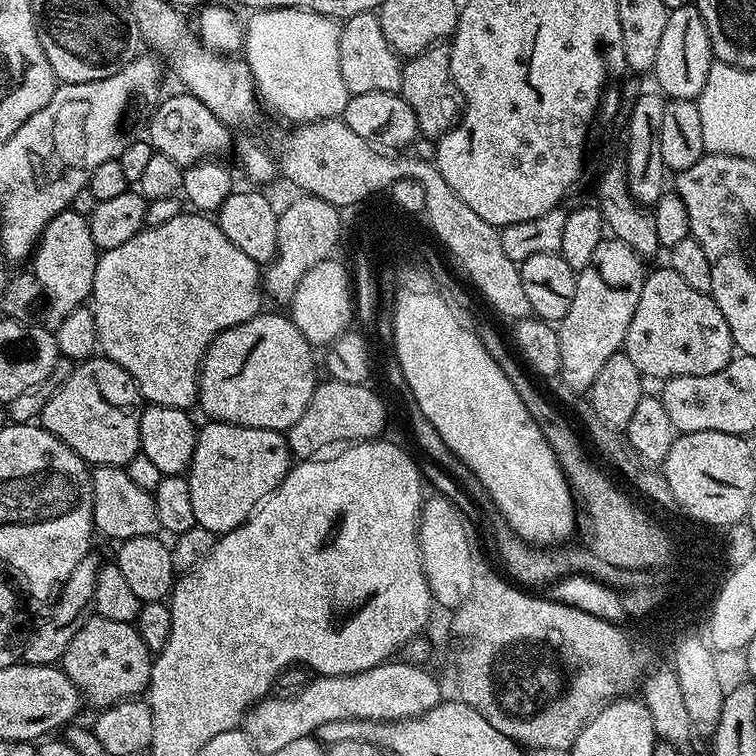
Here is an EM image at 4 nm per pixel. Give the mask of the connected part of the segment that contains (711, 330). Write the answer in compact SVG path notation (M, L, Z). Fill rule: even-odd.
M663 267L653 272L651 269L644 277L638 310L630 318L622 351L638 366L641 376L653 376L657 382L722 370L734 355L730 326L722 318L722 310L718 310L709 293L694 290L679 274L674 274L672 267Z

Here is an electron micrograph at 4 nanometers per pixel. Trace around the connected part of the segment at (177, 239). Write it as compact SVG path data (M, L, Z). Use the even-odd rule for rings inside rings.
M184 210L181 211L180 215L170 218L170 222L165 222L163 226L154 226L153 228L146 226L141 232L134 234L134 238L130 238L130 242L122 242L122 246L114 246L114 250L103 253L97 259L90 307L96 323L99 351L109 360L118 362L118 366L122 366L122 370L126 370L130 374L130 378L134 378L141 397L148 404L161 404L162 406L174 406L188 410L191 409L191 404L193 407L198 400L200 363L204 360L210 342L214 342L214 338L222 330L233 328L260 315L262 311L260 296L262 300L261 265L256 264L250 258L246 258L246 254L242 254L242 250L238 250L238 246L234 246L234 242L230 242L230 238L226 238L226 234L222 234L220 225L215 219L204 214L197 214L192 210Z

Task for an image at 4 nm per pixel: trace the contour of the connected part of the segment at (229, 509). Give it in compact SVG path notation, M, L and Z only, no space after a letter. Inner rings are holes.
M208 422L205 425L205 428L203 425L197 431L194 458L186 475L197 525L211 532L223 534L244 523L254 509L283 482L284 476L294 463L294 457L288 449L288 437L285 433L265 428L247 428L241 424Z

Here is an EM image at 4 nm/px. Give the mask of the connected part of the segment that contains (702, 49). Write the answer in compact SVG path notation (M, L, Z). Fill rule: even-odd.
M689 2L681 8L671 9L666 18L666 30L662 33L662 42L658 45L658 58L654 69L657 84L655 87L668 100L696 100L702 86L706 86L706 74L710 74L713 63L710 34L706 34L706 22L702 22L702 14L696 8L695 3Z

